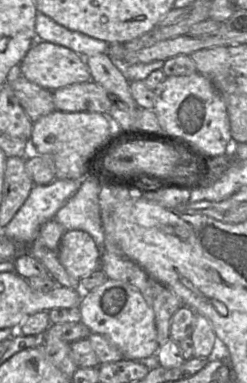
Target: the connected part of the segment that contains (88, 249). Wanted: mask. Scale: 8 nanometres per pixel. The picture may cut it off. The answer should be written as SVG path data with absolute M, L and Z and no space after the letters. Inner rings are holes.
M67 231L60 241L57 257L66 272L77 280L100 268L100 249L85 231Z

